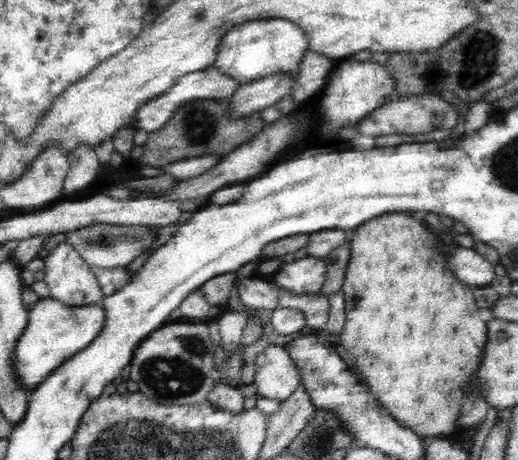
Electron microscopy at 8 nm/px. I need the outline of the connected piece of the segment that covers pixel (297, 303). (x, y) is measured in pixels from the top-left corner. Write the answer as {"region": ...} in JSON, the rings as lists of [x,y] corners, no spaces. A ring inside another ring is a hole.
{"region":[[[284,289],[281,292],[281,305],[304,313],[307,330],[323,331],[329,320],[330,301],[319,293],[290,293]]]}

